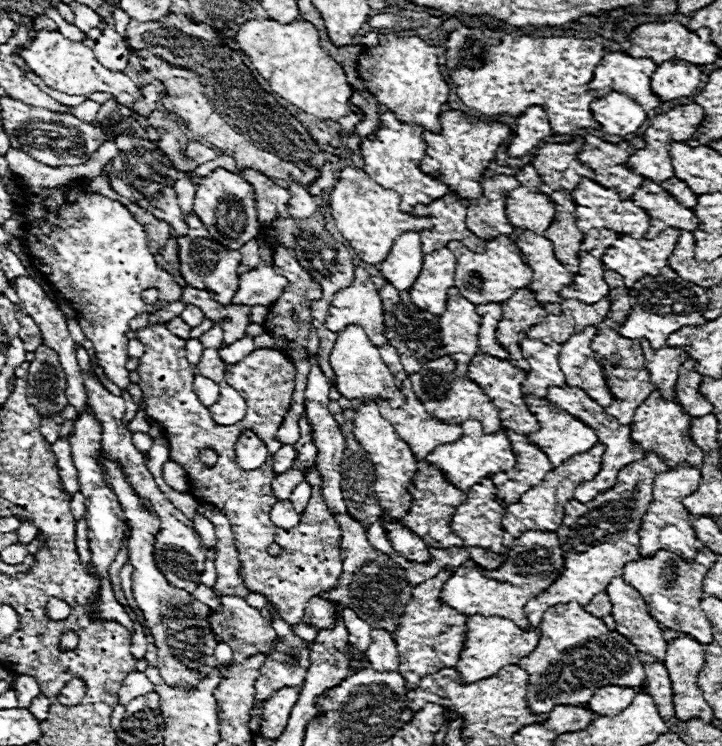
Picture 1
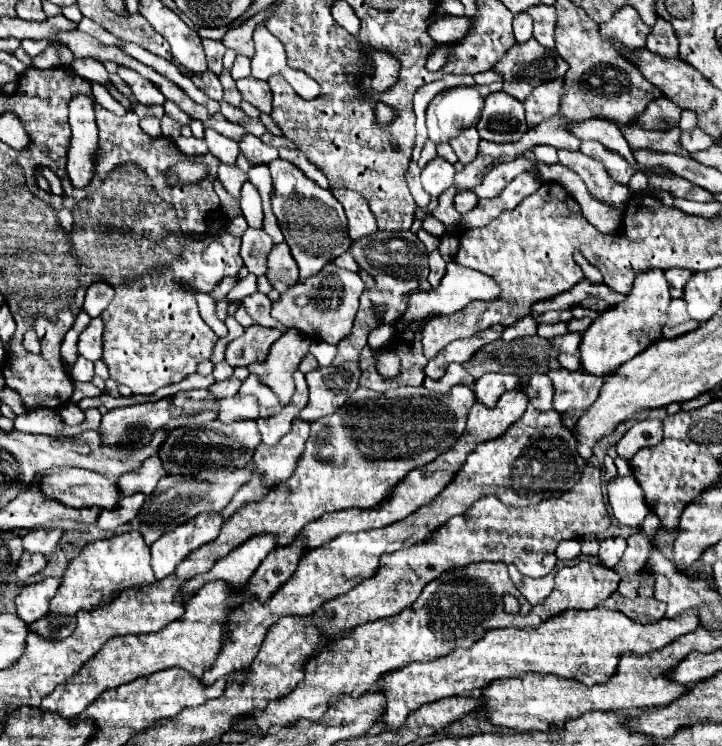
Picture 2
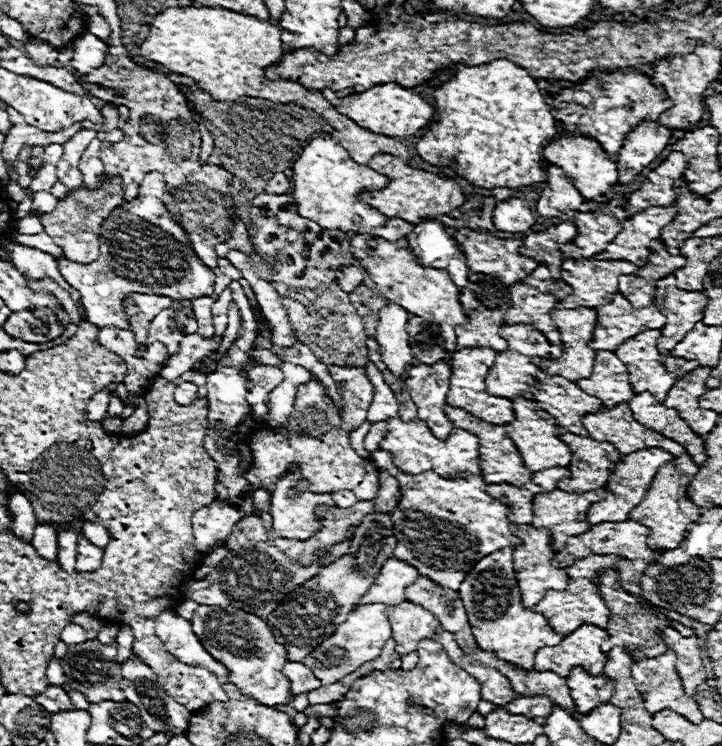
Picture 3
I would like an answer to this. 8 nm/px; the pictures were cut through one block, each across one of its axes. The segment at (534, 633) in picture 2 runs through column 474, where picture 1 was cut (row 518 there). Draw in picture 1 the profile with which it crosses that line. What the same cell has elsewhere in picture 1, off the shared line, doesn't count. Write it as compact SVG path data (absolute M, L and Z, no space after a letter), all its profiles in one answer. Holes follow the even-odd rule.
M680 464L672 468L670 472L664 472L656 476L654 480L654 500L640 524L640 556L654 556L658 550L676 552L686 558L694 558L696 552L702 548L700 540L696 538L696 532L692 528L692 516L682 506L684 496L690 496L696 492L700 484L700 472L694 466Z

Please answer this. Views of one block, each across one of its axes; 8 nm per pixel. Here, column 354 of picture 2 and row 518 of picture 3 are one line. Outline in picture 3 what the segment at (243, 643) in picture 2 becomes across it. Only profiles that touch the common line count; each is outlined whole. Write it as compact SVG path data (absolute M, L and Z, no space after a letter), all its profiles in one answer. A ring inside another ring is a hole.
M604 488L576 494L554 490L548 494L536 494L532 502L534 528L548 528L552 536L552 546L556 550L564 548L570 536L578 536L586 532L590 526L586 524L586 514L592 502L602 500L606 496Z

